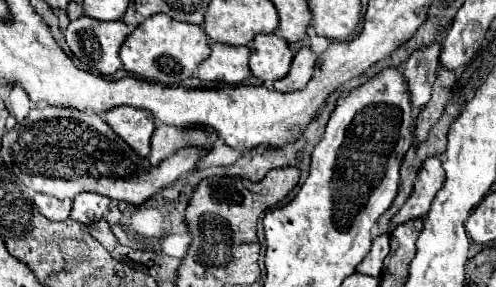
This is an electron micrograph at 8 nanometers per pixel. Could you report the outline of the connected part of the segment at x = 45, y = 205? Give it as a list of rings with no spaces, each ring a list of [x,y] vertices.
[[[36,194],[34,204],[38,206],[40,214],[44,214],[52,222],[66,220],[72,210],[72,200],[58,200],[58,198],[52,198],[46,194]]]

